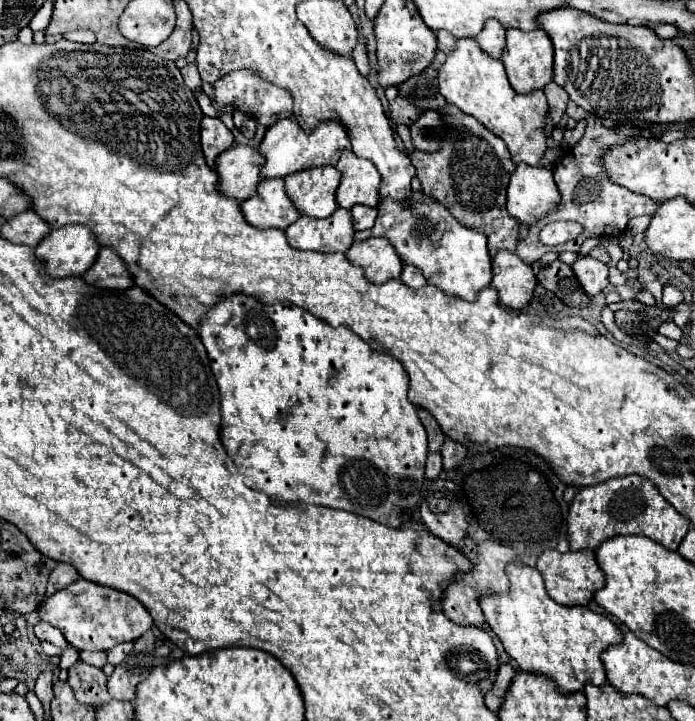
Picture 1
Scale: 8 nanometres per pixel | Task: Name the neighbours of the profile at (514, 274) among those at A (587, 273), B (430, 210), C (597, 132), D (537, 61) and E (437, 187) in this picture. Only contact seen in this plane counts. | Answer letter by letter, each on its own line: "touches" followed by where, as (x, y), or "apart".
A: apart
B: touches (491, 272)
C: touches (522, 259)
D: apart
E: touches (504, 249)

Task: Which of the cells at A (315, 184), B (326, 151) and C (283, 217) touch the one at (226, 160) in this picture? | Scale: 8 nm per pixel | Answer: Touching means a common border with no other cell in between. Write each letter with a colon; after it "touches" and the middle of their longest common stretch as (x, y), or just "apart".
A: apart
B: touches (262, 163)
C: touches (254, 193)

